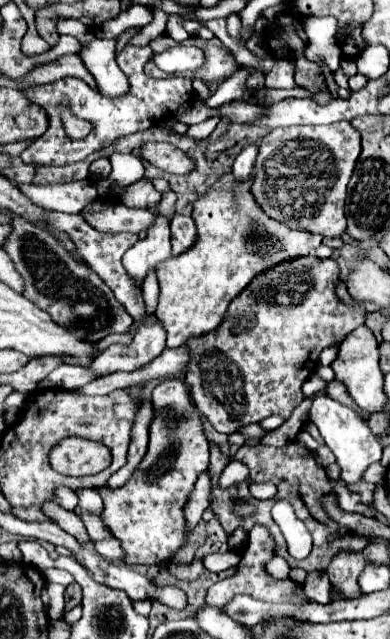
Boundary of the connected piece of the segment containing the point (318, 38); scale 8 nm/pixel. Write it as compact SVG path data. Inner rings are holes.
M307 18L303 20L305 34L309 38L309 46L305 48L305 56L313 62L323 60L331 72L339 68L339 60L343 56L341 46L335 40L337 20L335 18Z

